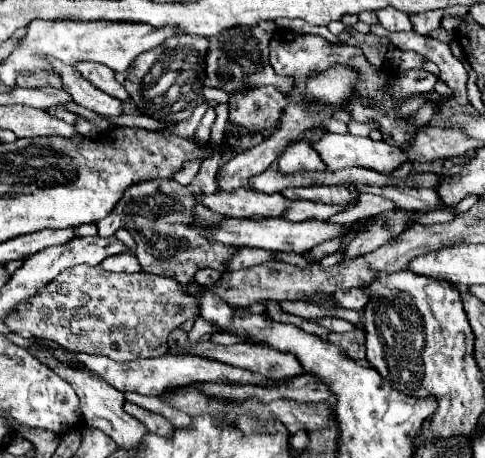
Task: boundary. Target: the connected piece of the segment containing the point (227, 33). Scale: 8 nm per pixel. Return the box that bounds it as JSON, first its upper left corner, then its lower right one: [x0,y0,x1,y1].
[205,22,293,94]

